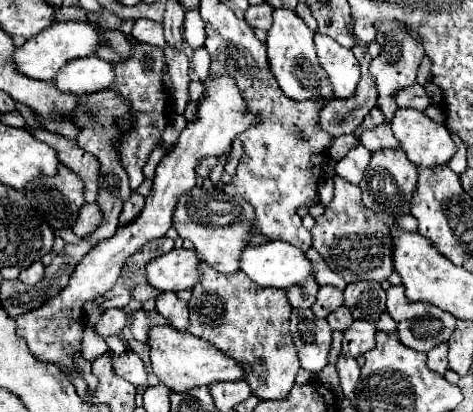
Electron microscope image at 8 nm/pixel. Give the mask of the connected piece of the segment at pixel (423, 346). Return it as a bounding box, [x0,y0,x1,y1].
[386,285,456,353]

